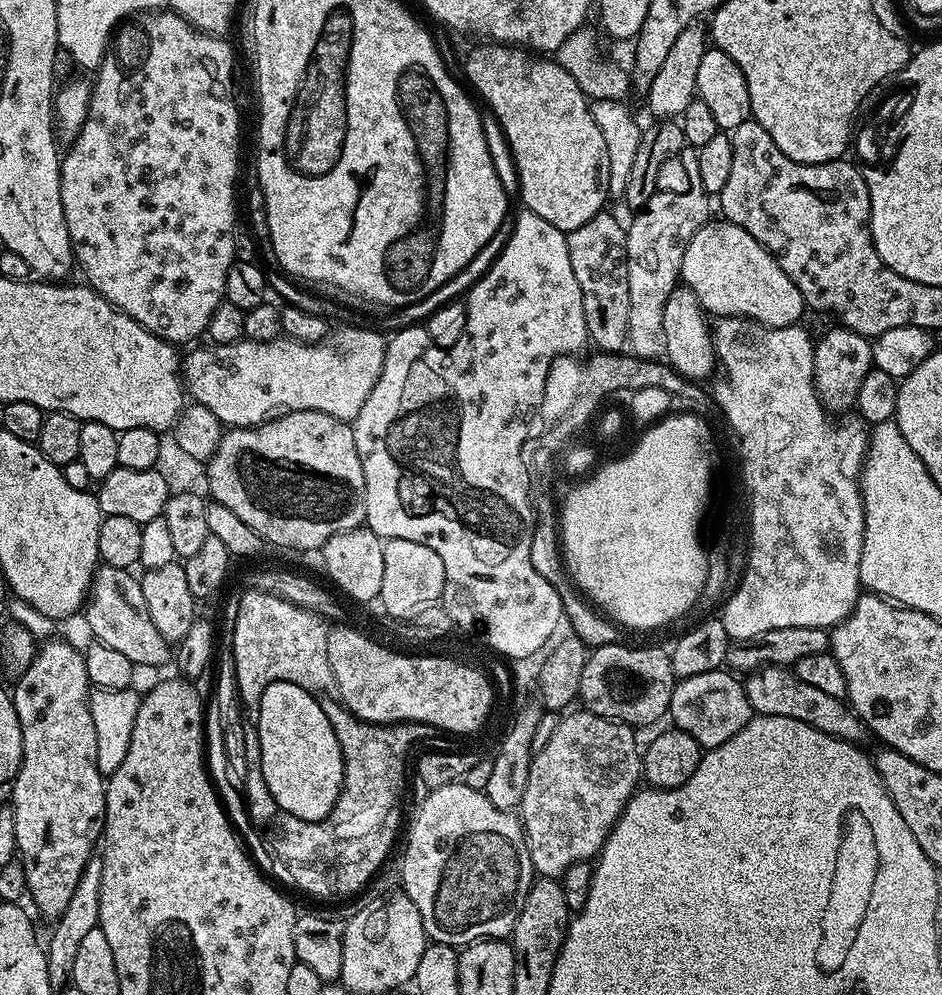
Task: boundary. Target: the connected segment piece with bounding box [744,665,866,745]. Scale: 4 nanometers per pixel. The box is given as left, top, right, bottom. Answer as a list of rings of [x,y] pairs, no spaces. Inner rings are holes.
[[[768,665],[756,669],[745,679],[744,685],[748,701],[757,715],[793,718],[795,721],[813,726],[814,730],[822,730],[822,734],[848,740],[854,745],[859,745],[860,739],[866,736],[863,720],[844,700],[833,698],[823,690],[818,690],[816,686],[802,682],[791,669],[783,665]]]

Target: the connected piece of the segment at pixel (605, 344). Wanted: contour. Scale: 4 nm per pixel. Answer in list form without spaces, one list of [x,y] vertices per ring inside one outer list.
[[[599,212],[590,222],[567,233],[570,267],[582,290],[582,306],[586,318],[588,339],[601,353],[623,353],[628,342],[630,294],[628,293],[628,255],[625,225],[610,214]]]

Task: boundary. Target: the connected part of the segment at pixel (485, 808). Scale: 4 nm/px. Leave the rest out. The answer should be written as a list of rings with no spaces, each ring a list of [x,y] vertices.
[[[455,782],[429,791],[408,828],[408,845],[400,864],[403,892],[422,914],[422,926],[429,941],[463,946],[476,940],[511,937],[518,914],[534,879],[524,826],[511,811],[494,806],[483,791]]]

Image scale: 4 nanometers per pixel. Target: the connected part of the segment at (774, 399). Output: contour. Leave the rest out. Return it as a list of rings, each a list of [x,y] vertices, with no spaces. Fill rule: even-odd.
[[[726,316],[715,321],[714,327],[712,328],[712,345],[716,348],[716,359],[718,361],[719,367],[722,369],[724,367],[724,380],[720,380],[716,384],[716,392],[714,391],[714,399],[717,402],[717,406],[720,408],[721,412],[726,410],[731,413],[732,427],[736,429],[736,434],[743,437],[744,444],[744,456],[747,457],[747,474],[749,478],[749,484],[752,484],[753,493],[753,503],[755,504],[755,551],[752,552],[752,560],[749,562],[752,565],[752,572],[749,572],[746,568],[743,572],[748,575],[748,580],[739,577],[738,582],[743,584],[744,588],[741,588],[738,584],[735,585],[735,589],[740,591],[740,596],[731,593],[727,597],[728,605],[724,608],[724,614],[722,614],[722,621],[725,628],[736,628],[736,624],[744,624],[744,632],[748,632],[748,624],[752,624],[752,628],[756,628],[756,633],[760,634],[760,628],[766,628],[770,630],[778,630],[776,624],[789,624],[789,626],[818,626],[820,628],[833,628],[837,624],[848,617],[854,610],[856,605],[856,600],[862,594],[862,585],[860,582],[860,563],[862,562],[862,546],[864,545],[864,499],[860,493],[860,469],[864,466],[864,455],[868,449],[868,434],[869,429],[866,427],[863,420],[860,419],[859,415],[848,414],[835,424],[833,417],[830,415],[827,408],[820,400],[820,395],[816,392],[816,387],[812,381],[812,371],[814,370],[814,354],[812,353],[814,347],[813,337],[808,337],[808,332],[803,328],[803,323],[797,322],[786,326],[785,328],[765,328],[763,324],[757,324],[754,320],[745,320],[743,316]]]

